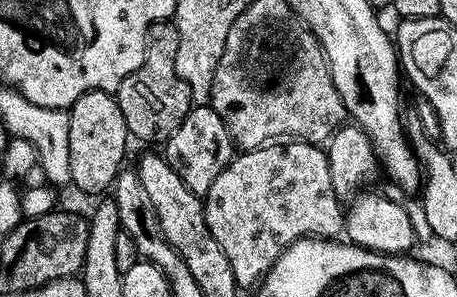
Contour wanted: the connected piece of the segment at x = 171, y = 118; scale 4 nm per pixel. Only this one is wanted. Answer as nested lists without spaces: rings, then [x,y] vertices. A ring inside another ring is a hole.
[[[165,37],[155,41],[148,46],[141,68],[123,79],[123,83],[115,90],[115,96],[129,132],[136,140],[138,137],[141,141],[164,143],[171,135],[175,135],[179,123],[183,123],[194,104],[192,91],[187,87],[187,83],[183,83],[171,60],[175,52],[174,42]]]

